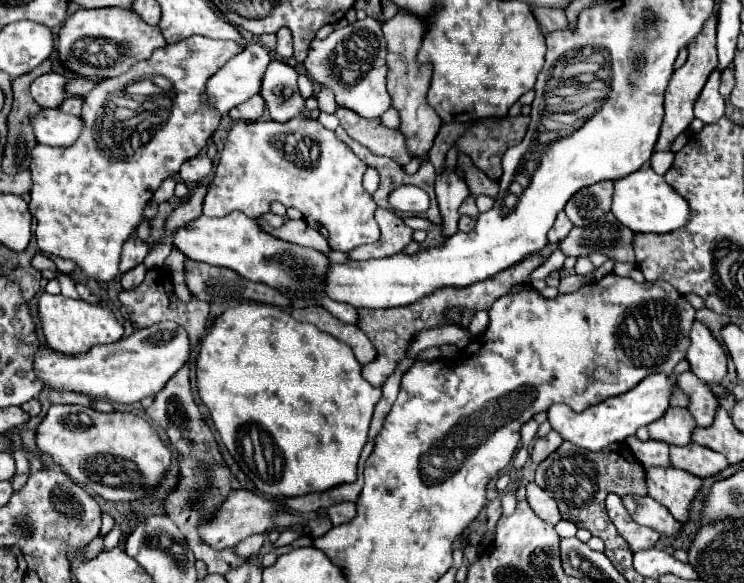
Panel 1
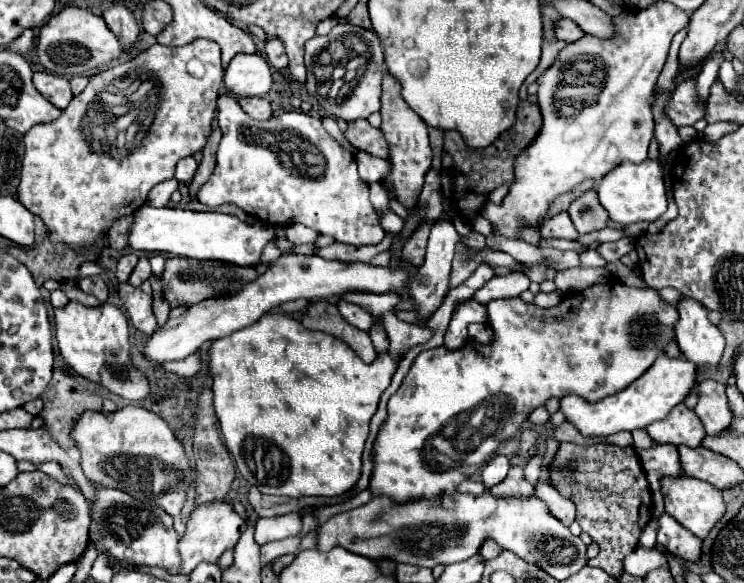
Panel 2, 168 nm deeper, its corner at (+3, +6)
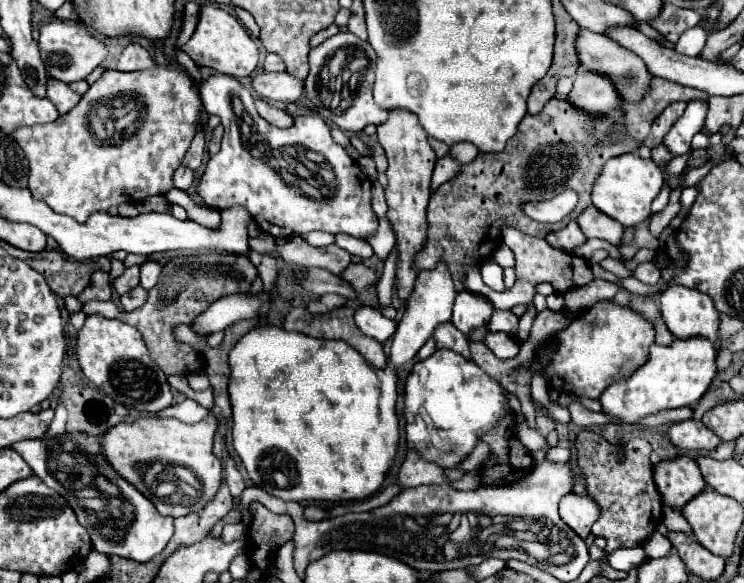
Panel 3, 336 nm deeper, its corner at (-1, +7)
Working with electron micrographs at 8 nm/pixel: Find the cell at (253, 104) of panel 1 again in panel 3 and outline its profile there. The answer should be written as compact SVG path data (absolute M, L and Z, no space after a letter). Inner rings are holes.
M256 99L256 109L258 109L260 117L264 117L268 123L272 123L276 127L290 127L292 125L292 117L286 111L274 107L272 103L268 103L264 99Z

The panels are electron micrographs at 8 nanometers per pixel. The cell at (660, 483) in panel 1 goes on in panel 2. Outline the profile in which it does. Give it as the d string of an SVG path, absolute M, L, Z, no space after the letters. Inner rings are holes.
M680 476L680 478L664 478L662 480L662 492L664 492L664 502L666 502L666 512L678 520L684 528L688 528L694 536L706 538L708 532L716 526L716 522L724 516L726 506L722 500L722 492L716 490L714 486L708 486L708 482Z

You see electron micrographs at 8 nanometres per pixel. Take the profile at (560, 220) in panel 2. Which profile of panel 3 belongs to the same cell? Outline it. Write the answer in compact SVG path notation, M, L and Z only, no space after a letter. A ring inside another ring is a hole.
M570 221L564 229L548 233L548 235L546 235L546 241L548 241L552 247L556 247L556 249L570 251L570 249L582 245L582 243L586 241L586 237L584 237L584 233L580 231L578 223L576 223L576 221Z

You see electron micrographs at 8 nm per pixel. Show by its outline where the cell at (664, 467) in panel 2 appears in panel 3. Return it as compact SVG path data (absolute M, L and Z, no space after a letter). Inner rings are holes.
M686 455L656 463L654 481L662 495L662 503L672 509L684 507L694 493L700 493L700 489L706 485L696 461Z

